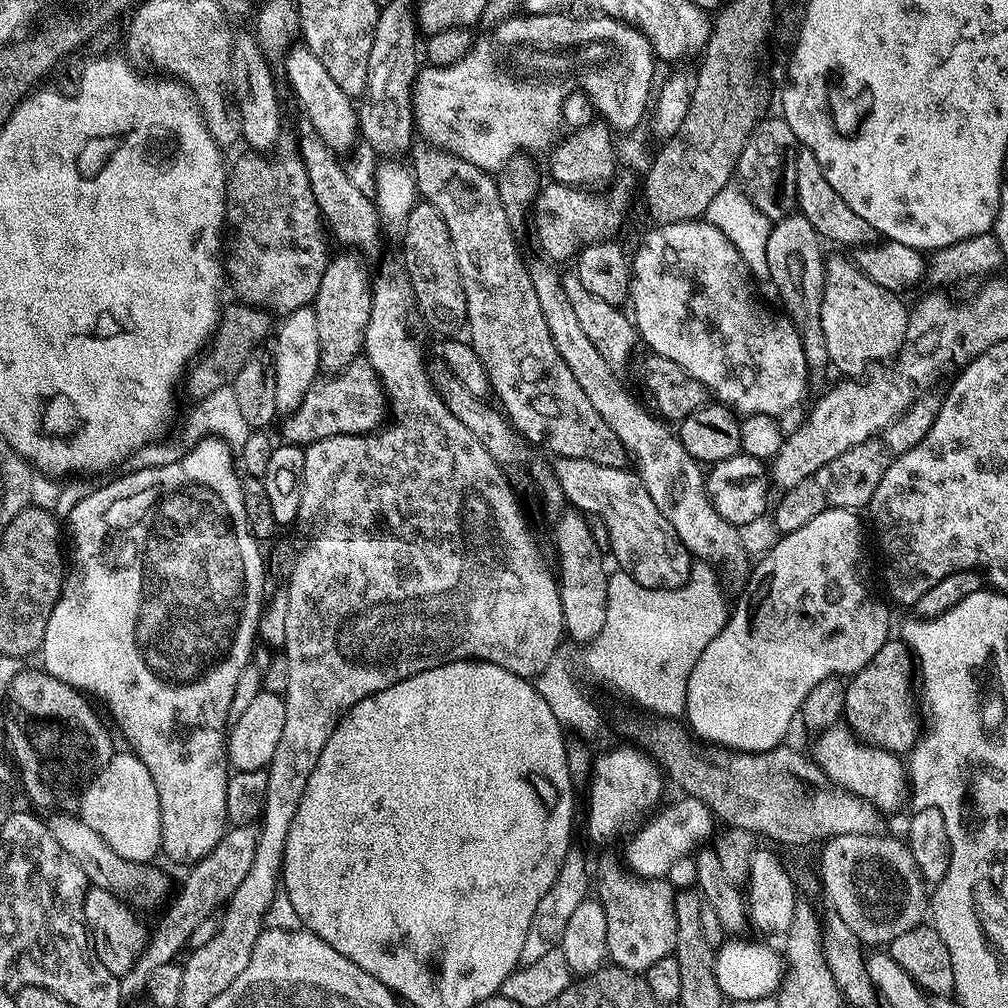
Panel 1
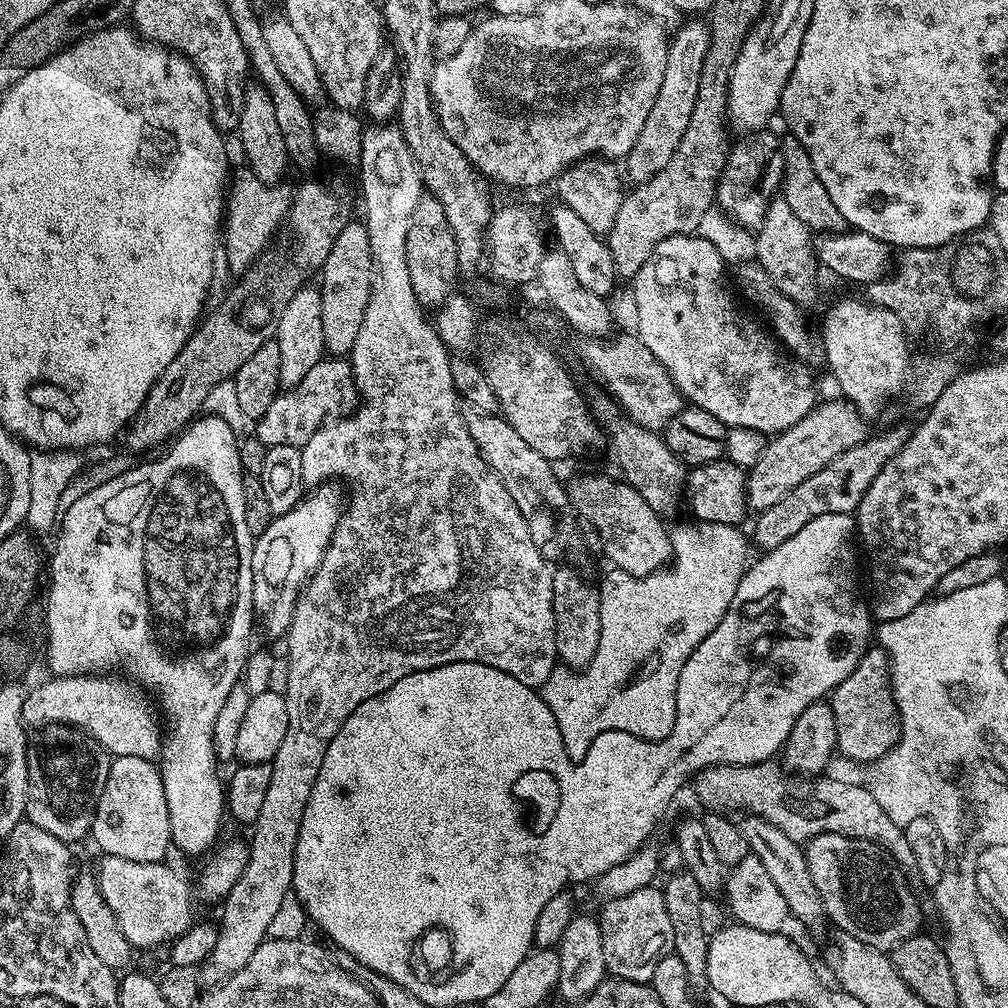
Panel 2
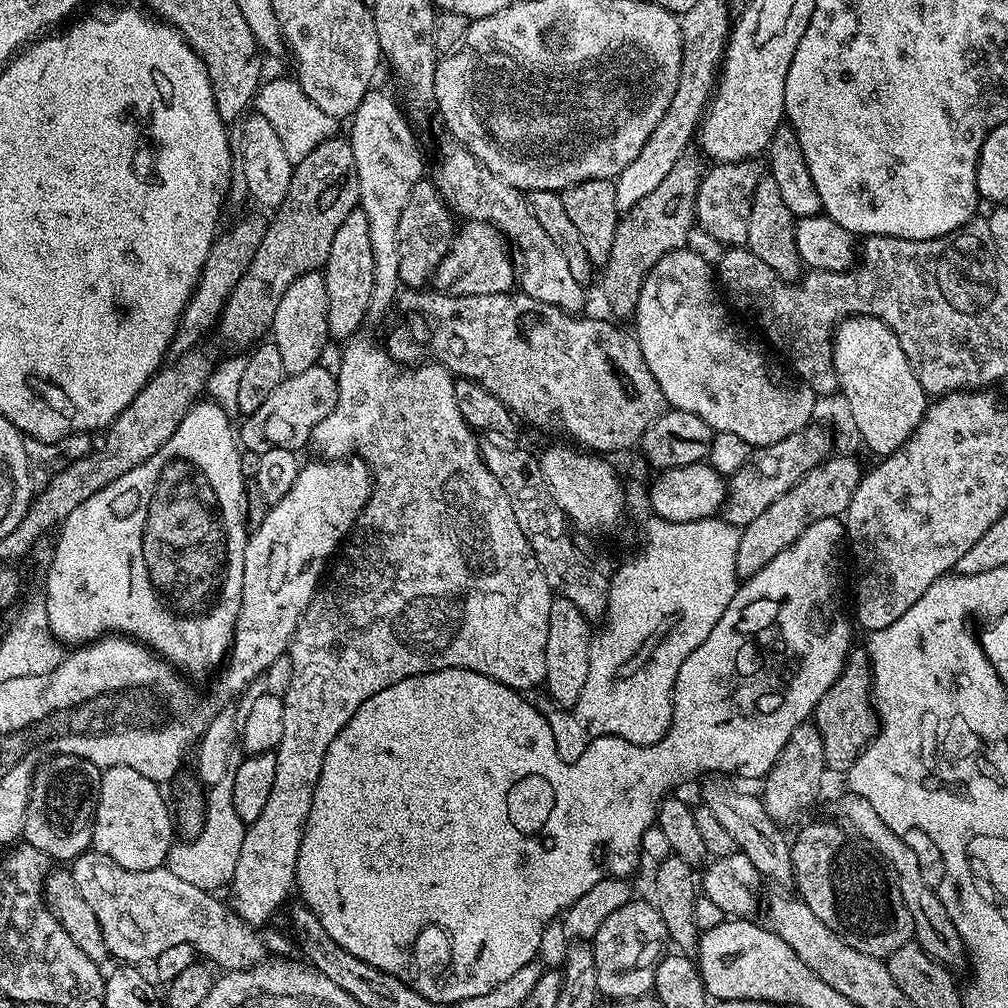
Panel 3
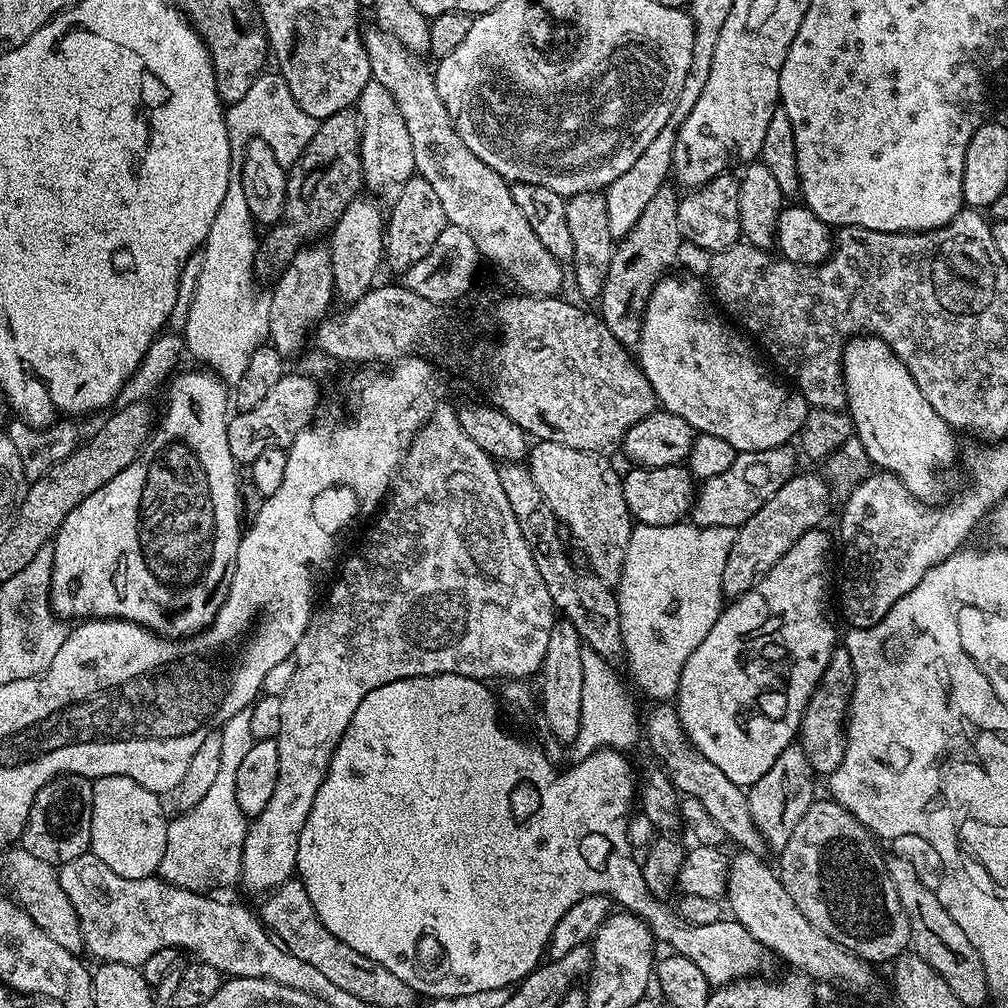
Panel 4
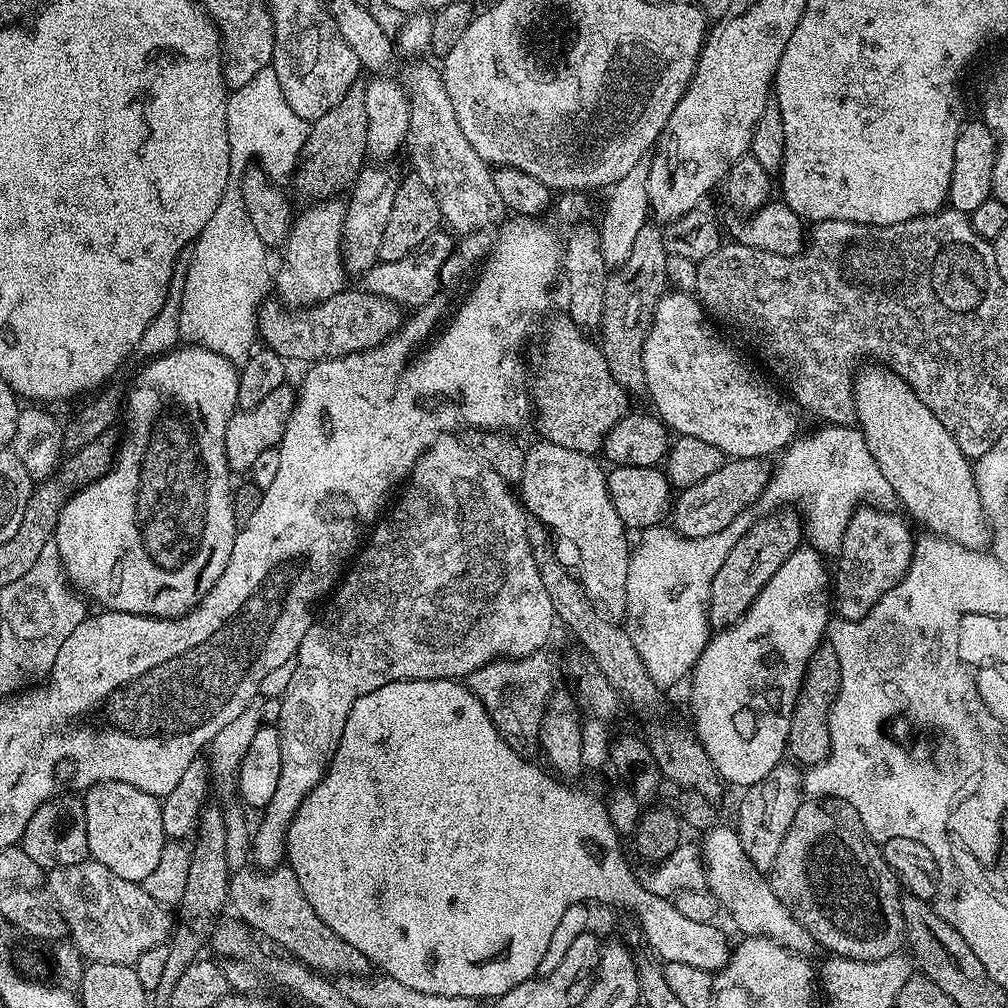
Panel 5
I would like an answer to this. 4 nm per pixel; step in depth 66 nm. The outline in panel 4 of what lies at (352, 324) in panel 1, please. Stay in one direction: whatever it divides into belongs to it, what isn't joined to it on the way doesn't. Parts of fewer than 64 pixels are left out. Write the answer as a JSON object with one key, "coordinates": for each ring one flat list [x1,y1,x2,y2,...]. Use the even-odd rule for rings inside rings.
{"coordinates":[[367,195,355,196,342,210,342,218,338,218,330,229,332,244,332,273,334,274,335,295,351,302,362,298,377,283,376,271,384,260,384,238,386,235,386,218,375,199,367,200]]}

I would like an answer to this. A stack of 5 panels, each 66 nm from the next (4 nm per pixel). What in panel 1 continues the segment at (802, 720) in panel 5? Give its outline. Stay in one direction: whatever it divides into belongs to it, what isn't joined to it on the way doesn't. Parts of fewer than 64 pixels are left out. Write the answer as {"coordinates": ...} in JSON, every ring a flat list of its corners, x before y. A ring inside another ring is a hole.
{"coordinates":[[889,638,878,654,847,681,842,720,857,740,871,742,883,752,904,754,916,743,922,724,914,703,914,661,899,639]]}

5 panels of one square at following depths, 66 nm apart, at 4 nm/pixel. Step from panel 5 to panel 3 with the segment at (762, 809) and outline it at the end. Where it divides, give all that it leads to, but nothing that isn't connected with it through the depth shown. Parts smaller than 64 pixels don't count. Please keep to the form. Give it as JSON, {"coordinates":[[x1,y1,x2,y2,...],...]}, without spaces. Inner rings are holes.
{"coordinates":[[812,722,799,724,782,748,782,754,778,754,774,766,762,780,763,804,770,818,780,826,787,826,791,820,798,819,815,802,816,795,820,792,820,783,824,780,824,772,826,773,824,747,819,730]]}

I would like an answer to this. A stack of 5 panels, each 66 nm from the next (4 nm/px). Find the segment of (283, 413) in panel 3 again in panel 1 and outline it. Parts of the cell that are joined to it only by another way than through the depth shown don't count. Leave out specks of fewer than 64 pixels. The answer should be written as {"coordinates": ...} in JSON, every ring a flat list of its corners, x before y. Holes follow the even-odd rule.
{"coordinates":[[357,358,345,368,328,377,317,378,310,390,306,390,299,406,283,417,283,439,290,444,307,446,322,438,345,436,359,432,373,432,381,427,386,418,386,397,367,359]]}

